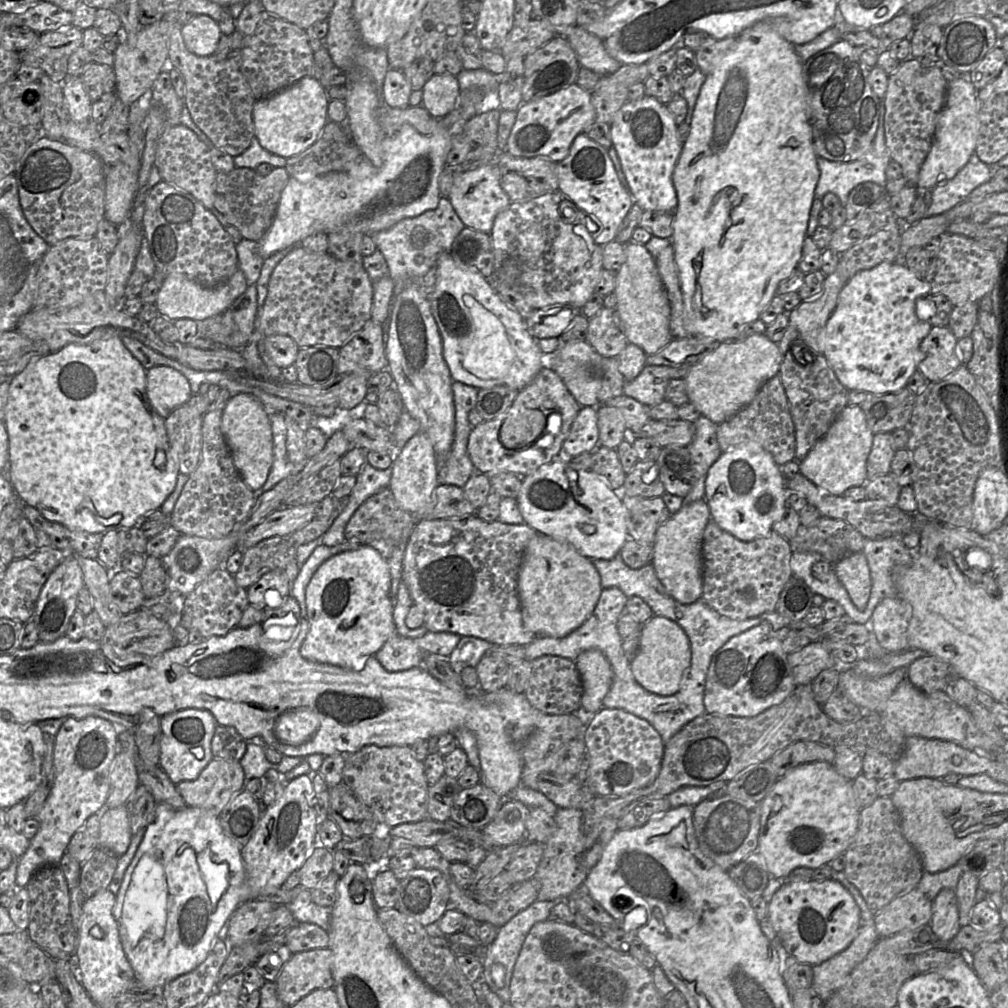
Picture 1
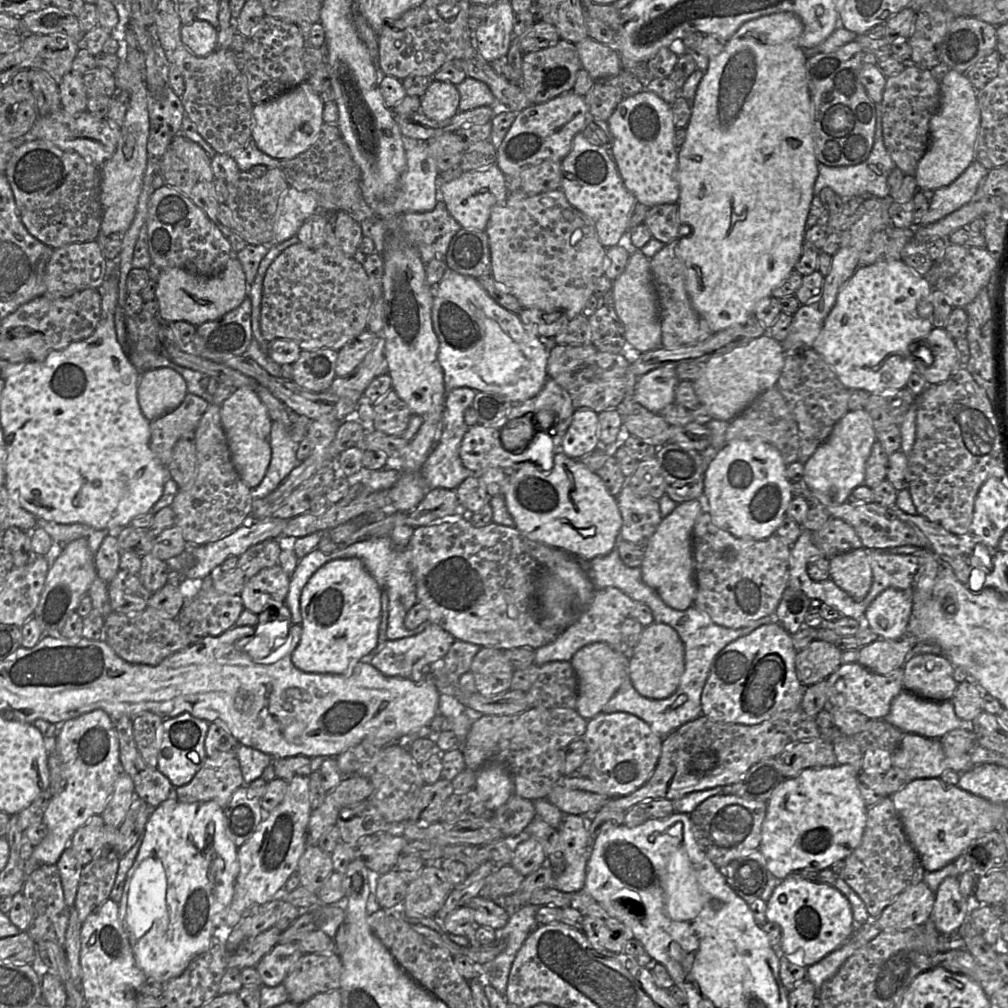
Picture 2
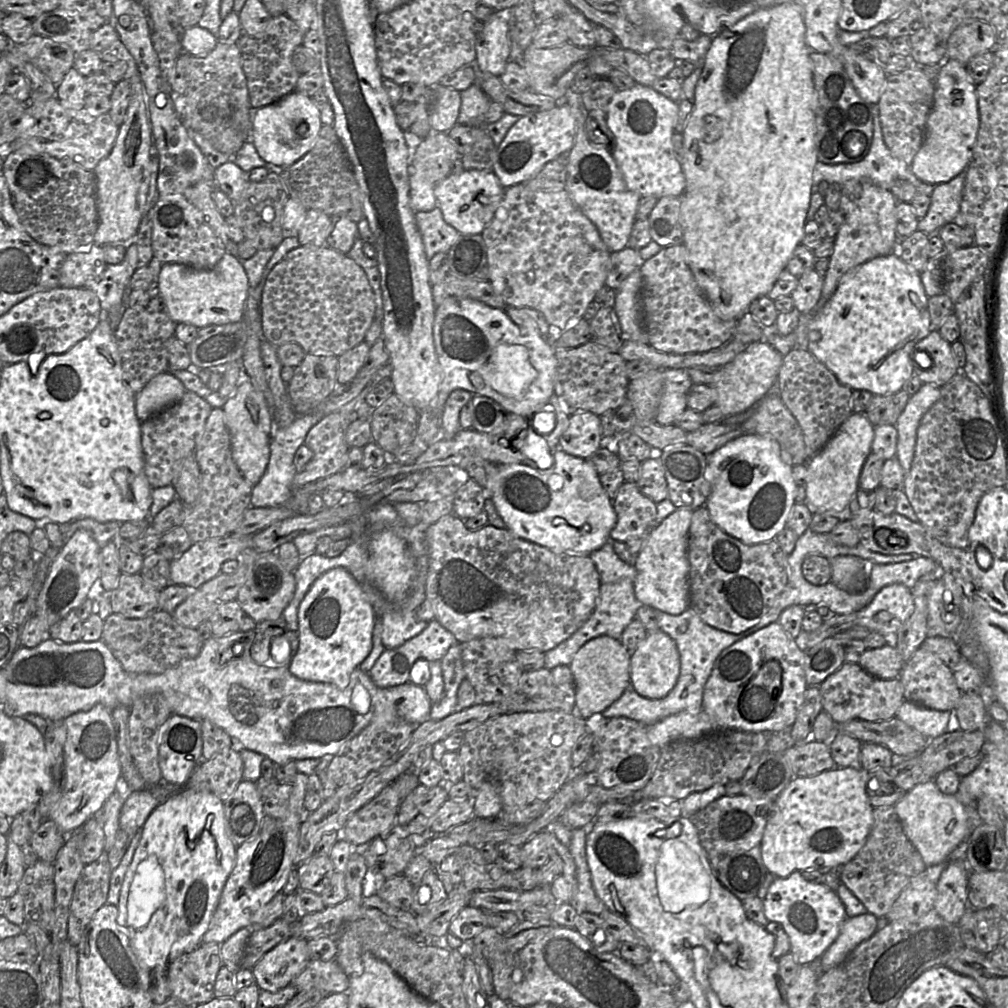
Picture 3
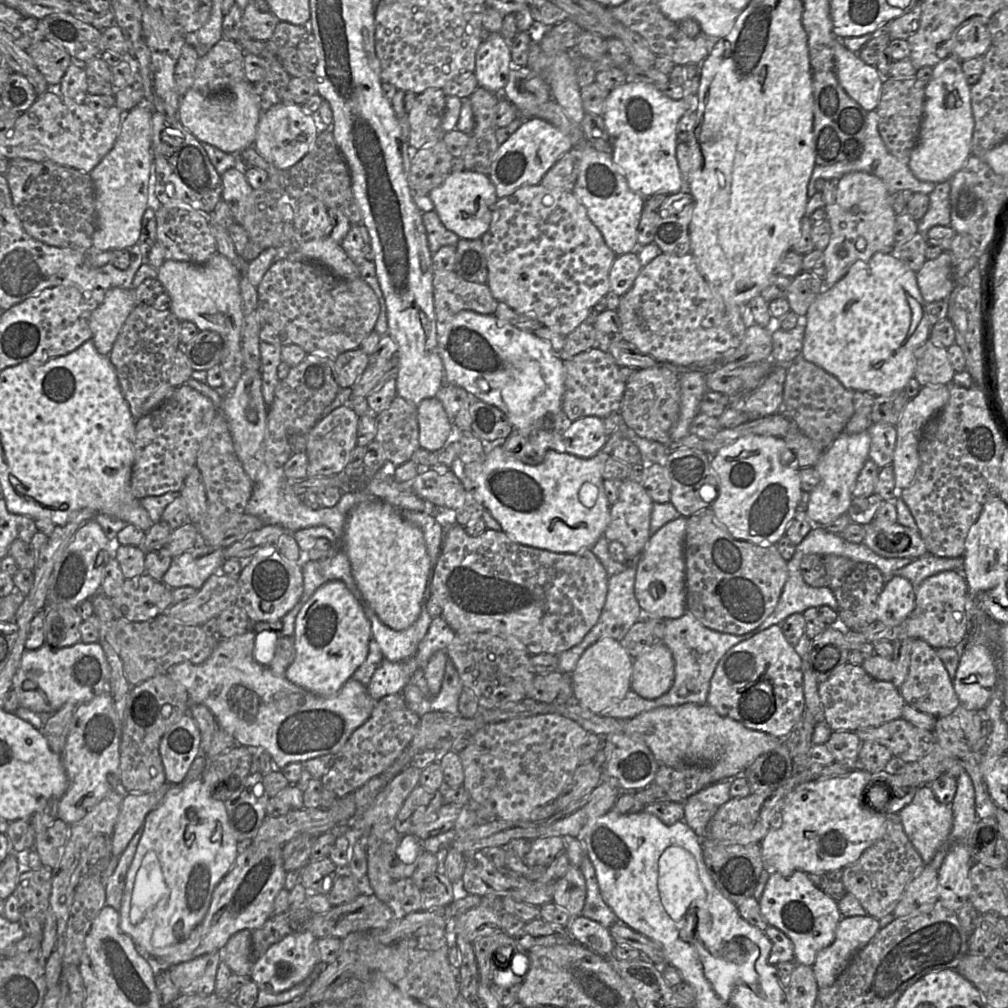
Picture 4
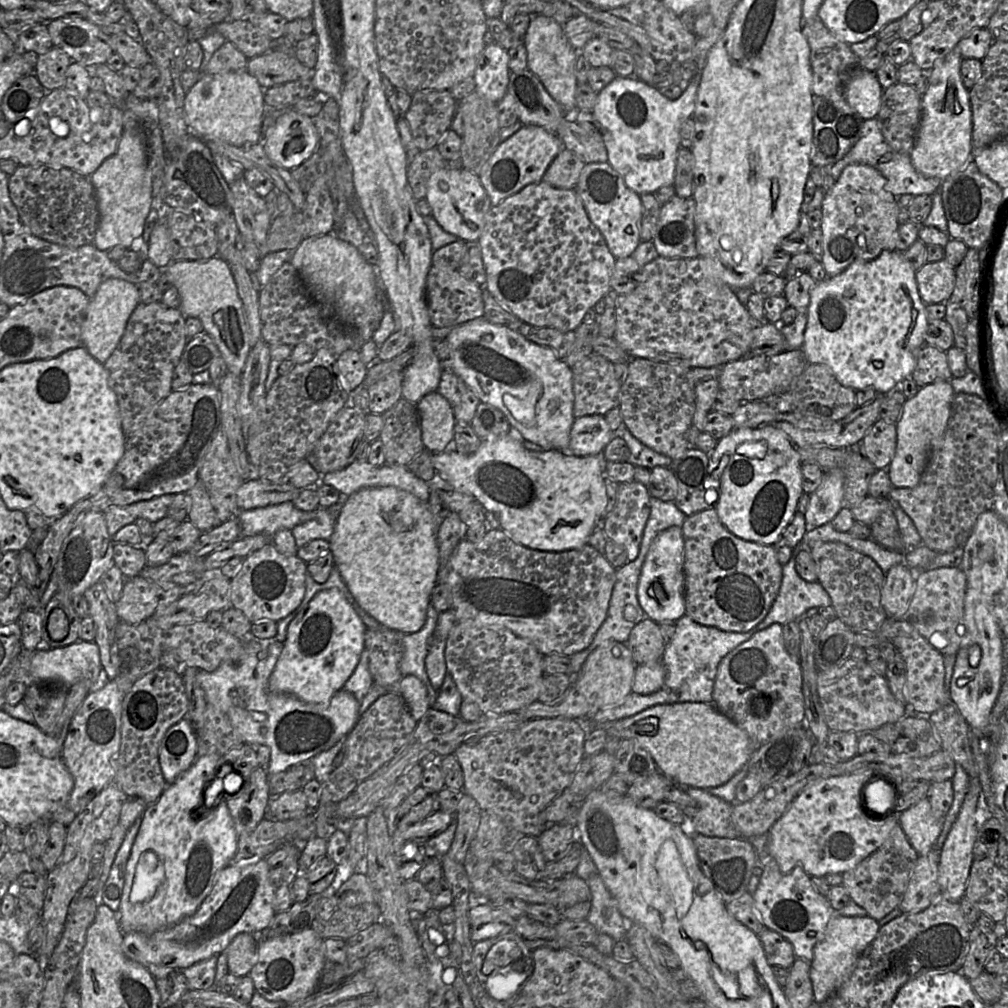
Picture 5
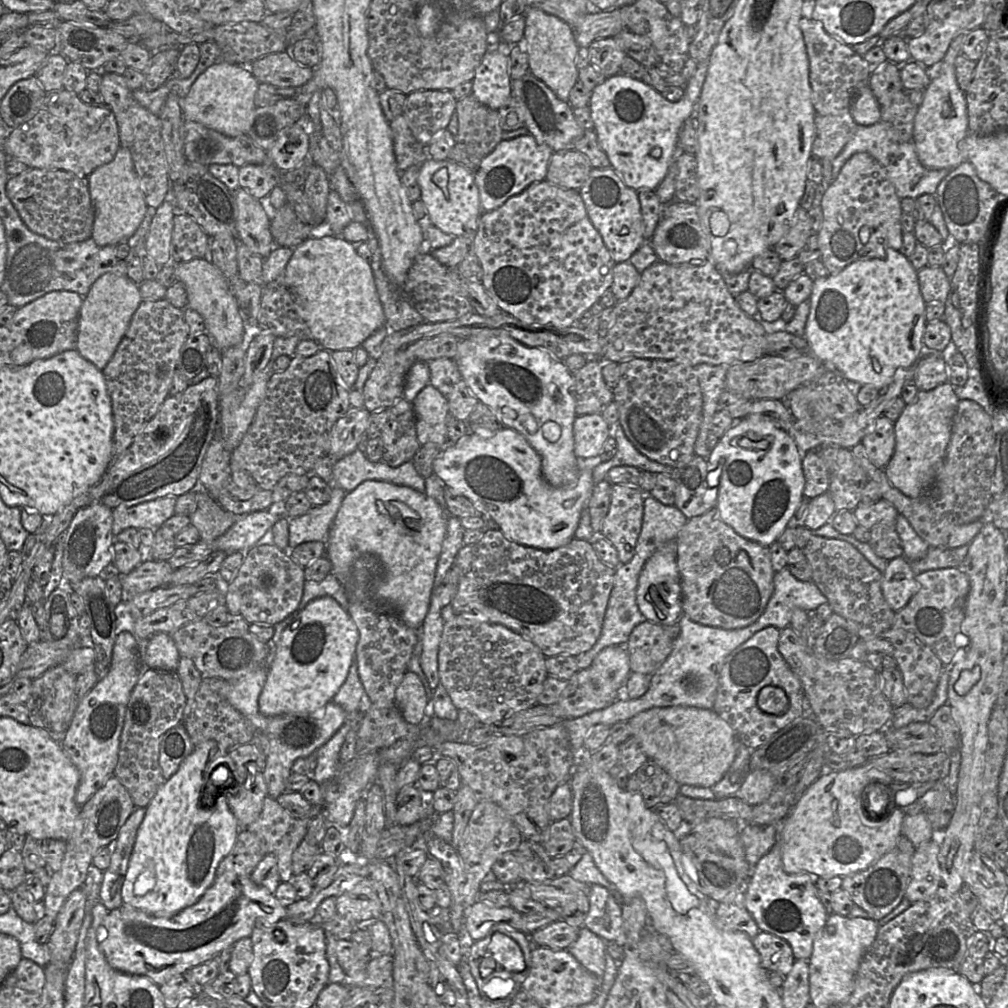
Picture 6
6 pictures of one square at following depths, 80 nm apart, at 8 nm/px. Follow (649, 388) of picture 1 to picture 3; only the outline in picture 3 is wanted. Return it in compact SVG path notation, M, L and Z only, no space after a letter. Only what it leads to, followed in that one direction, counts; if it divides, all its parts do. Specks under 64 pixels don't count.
M687 369L662 370L664 392L658 408L656 422L661 426L675 425L678 418L688 408L687 393L693 385Z

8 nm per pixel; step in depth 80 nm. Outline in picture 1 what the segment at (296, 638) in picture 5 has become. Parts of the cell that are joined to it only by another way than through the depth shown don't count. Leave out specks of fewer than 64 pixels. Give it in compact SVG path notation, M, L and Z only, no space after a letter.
M370 545L344 551L323 562L313 574L305 590L308 632L302 642L303 658L346 669L354 669L369 656L374 656L396 634L393 621L393 603L390 598L391 576L389 565L379 551Z

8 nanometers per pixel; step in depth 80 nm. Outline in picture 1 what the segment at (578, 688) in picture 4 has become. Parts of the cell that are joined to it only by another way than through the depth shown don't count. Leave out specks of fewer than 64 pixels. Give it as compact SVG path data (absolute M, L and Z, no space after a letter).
M598 649L580 653L575 664L583 686L581 711L586 715L594 715L602 708L603 699L612 685L612 667L606 656Z

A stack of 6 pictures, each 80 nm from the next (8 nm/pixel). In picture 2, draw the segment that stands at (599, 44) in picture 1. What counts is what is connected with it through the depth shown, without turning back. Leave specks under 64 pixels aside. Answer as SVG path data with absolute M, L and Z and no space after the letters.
M591 37L575 44L581 66L594 80L611 78L622 71L620 54L615 47L601 44Z

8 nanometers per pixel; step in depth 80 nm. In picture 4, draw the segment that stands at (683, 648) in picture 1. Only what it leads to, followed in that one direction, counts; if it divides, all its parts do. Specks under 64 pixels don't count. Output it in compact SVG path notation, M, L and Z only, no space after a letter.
M656 641L633 659L631 689L645 699L656 699L671 688L674 675L671 651L663 642Z

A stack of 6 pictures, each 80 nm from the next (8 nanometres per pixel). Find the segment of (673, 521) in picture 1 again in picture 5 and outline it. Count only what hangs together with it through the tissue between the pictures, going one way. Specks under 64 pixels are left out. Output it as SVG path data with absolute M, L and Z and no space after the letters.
M672 526L659 533L652 542L639 576L637 598L645 618L656 623L676 623L686 614L682 527Z

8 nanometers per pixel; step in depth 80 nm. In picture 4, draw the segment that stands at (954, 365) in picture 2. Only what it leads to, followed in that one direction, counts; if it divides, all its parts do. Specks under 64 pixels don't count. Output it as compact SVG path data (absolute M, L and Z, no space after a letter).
M925 341L914 351L914 377L920 386L942 384L949 386L955 371L948 359L947 349Z

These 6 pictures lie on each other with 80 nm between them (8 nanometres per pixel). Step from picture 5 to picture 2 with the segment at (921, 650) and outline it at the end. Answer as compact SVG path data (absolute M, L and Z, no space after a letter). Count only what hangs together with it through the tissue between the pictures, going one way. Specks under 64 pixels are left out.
M917 654L903 665L903 688L928 700L951 701L958 683L954 680L954 665L944 655Z

